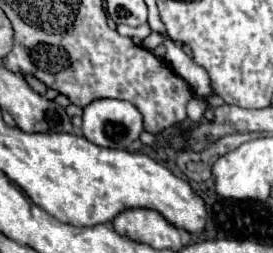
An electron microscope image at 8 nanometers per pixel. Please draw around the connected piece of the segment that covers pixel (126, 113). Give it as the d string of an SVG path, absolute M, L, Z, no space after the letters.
M95 100L83 108L83 136L105 148L129 148L143 132L143 116L125 100Z

